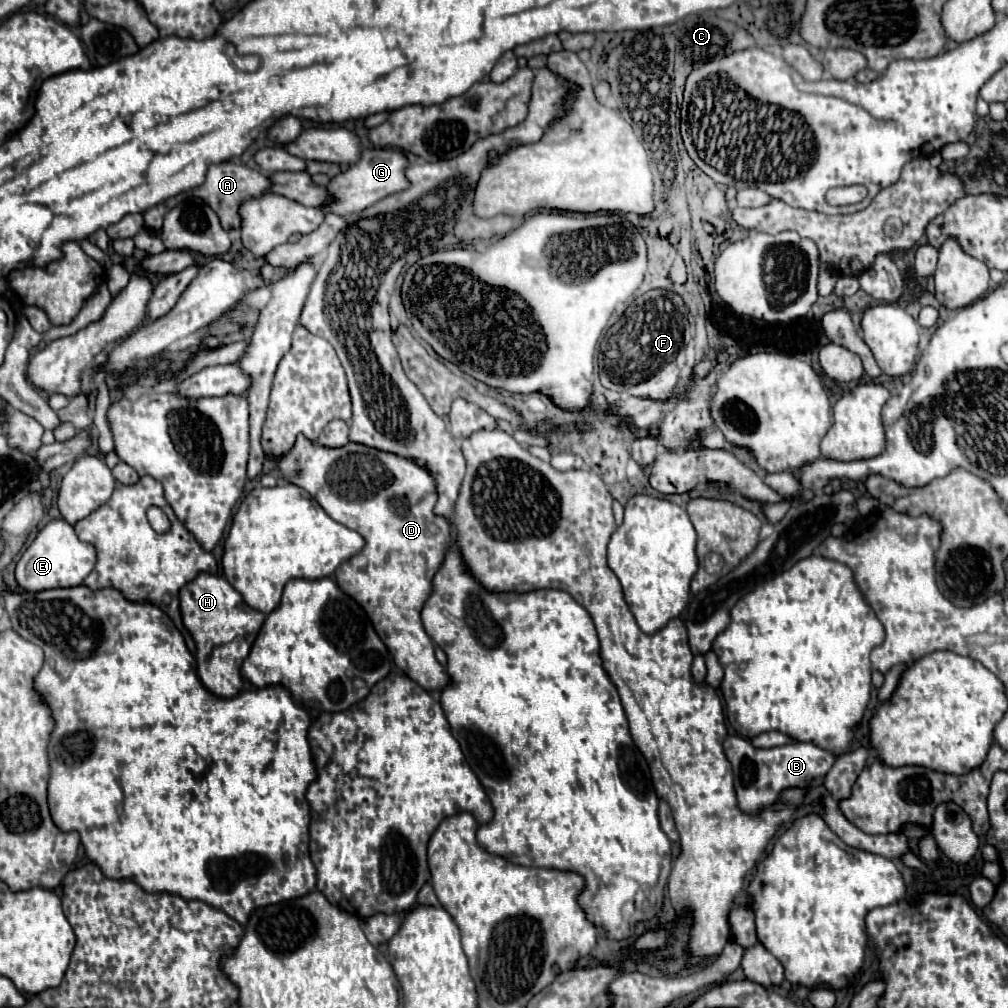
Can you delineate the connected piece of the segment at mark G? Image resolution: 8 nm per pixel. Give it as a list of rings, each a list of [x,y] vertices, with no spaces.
[[[385,148],[363,150],[359,162],[355,162],[349,170],[345,170],[339,176],[329,180],[327,190],[331,190],[331,194],[335,194],[335,202],[331,202],[331,206],[319,206],[319,210],[323,210],[323,214],[329,214],[331,210],[335,210],[335,214],[343,214],[343,218],[349,218],[355,212],[363,212],[367,206],[373,206],[375,202],[383,200],[385,196],[401,192],[409,186],[405,174],[403,174],[405,166],[407,166],[407,158],[399,150],[385,150]]]

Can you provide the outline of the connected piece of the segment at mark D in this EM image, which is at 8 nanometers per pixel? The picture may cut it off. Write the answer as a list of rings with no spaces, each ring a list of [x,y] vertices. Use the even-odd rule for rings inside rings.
[[[299,434],[295,446],[277,460],[277,470],[283,480],[307,490],[335,522],[355,530],[365,538],[363,550],[335,570],[335,580],[339,582],[339,588],[343,592],[365,606],[373,620],[375,632],[391,650],[397,668],[425,690],[441,690],[449,682],[449,678],[437,662],[433,642],[423,630],[419,618],[423,602],[431,592],[431,578],[441,566],[445,550],[451,544],[447,520],[433,514],[437,492],[431,474],[411,460],[397,458],[389,452],[381,452],[355,442],[349,442],[343,448],[325,448],[317,442],[311,442],[303,434]]]

